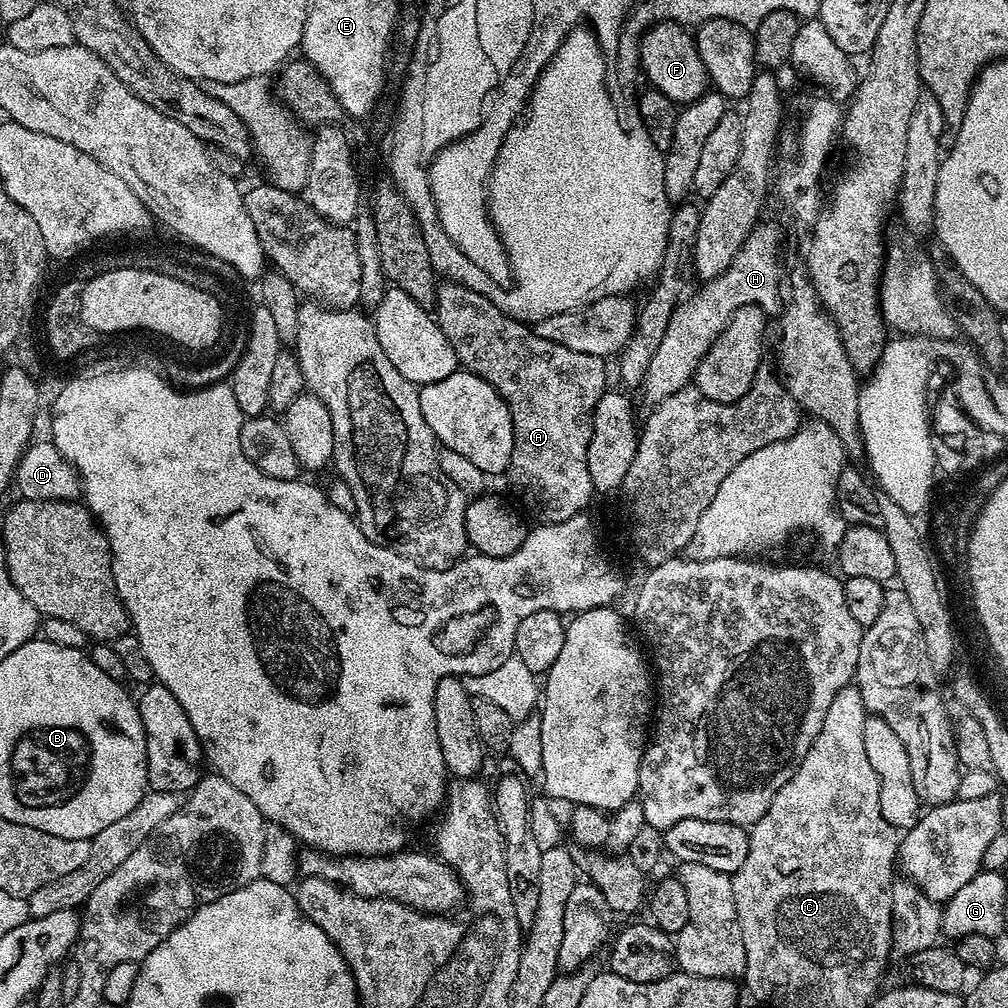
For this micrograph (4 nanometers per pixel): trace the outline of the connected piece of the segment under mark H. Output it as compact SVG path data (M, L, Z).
M760 222L756 225L752 232L745 240L745 244L741 247L737 252L737 256L734 257L733 261L730 262L729 268L720 276L714 277L712 280L703 281L699 285L701 288L697 290L693 296L691 294L685 295L683 299L680 300L677 307L673 310L673 313L670 315L669 325L666 326L666 332L662 337L662 344L658 346L657 350L654 353L654 358L650 359L650 364L648 370L645 372L645 376L642 381L642 389L644 388L644 396L649 400L649 405L655 406L657 404L662 403L666 398L670 398L670 394L678 394L678 390L682 390L683 388L689 387L693 383L694 377L696 375L696 371L698 370L698 366L702 362L702 358L705 354L710 350L710 346L713 342L718 338L718 334L721 330L728 325L730 322L730 318L733 314L739 310L742 306L746 306L747 304L757 304L759 308L764 309L765 313L768 314L776 314L781 311L782 308L782 296L780 300L780 228L776 224L765 224L765 222Z

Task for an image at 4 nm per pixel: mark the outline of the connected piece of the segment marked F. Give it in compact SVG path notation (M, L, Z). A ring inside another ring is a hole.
M663 20L647 29L640 37L640 67L643 75L648 75L648 84L677 106L694 102L710 88L708 71L702 66L693 33L683 24Z

